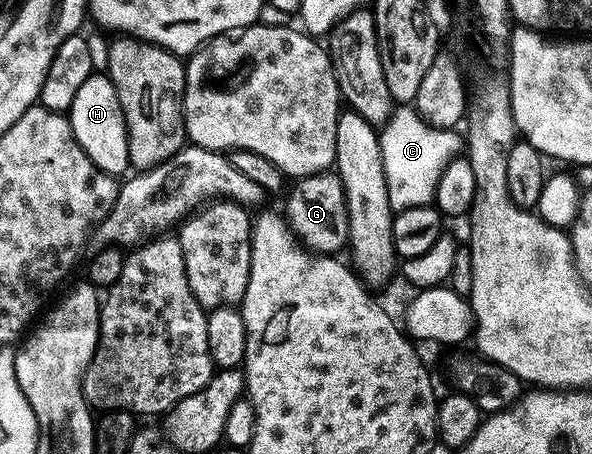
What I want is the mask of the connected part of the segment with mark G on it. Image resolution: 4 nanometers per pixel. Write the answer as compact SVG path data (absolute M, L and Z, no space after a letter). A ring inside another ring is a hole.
M337 173L307 175L299 178L290 191L290 200L286 203L285 218L291 231L311 252L338 253L347 246L350 237L350 222L346 212L346 194Z

